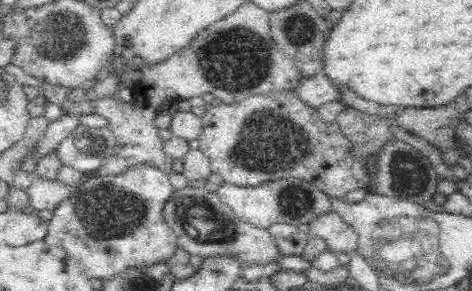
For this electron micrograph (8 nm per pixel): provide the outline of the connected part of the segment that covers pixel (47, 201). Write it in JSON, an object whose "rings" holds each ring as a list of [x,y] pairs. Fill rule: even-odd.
{"rings":[[[33,175],[26,192],[30,196],[32,208],[37,211],[54,211],[64,200],[70,198],[73,190],[73,186],[58,179],[42,180]]]}

